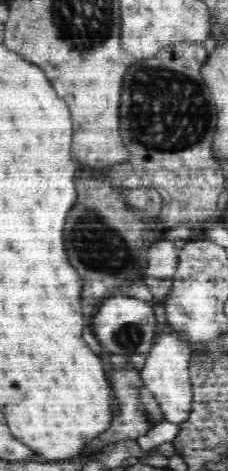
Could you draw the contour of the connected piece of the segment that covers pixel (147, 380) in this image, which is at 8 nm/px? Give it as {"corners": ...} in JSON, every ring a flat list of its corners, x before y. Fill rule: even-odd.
{"corners":[[165,324,160,336,155,338,149,354,138,360,143,387,147,388,157,400,164,418,174,424,180,425,182,422,186,422,190,410,192,410,193,390,189,377,191,358,191,348,186,344,186,339,182,335,177,336]]}

